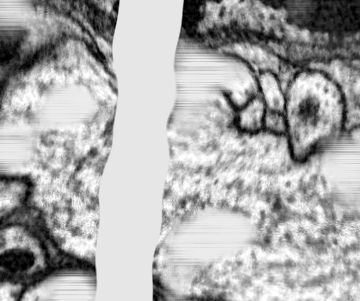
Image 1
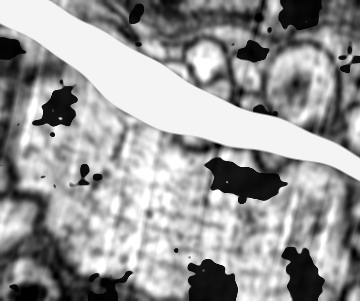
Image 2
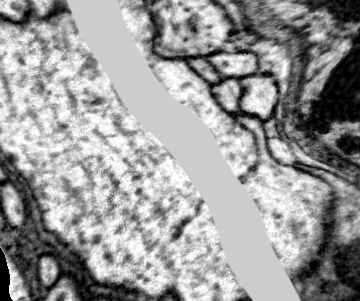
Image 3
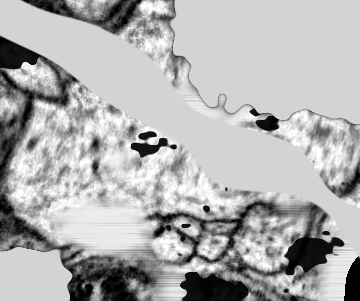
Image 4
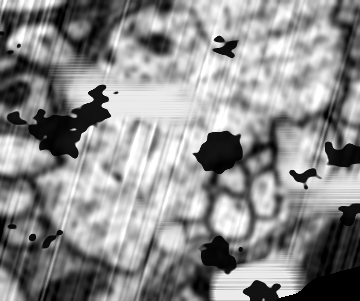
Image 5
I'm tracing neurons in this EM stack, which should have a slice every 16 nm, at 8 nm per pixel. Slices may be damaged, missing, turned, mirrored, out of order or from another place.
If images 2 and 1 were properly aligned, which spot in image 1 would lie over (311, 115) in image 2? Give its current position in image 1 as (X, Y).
(320, 133)

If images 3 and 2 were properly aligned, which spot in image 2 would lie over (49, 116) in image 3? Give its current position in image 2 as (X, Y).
(254, 258)

